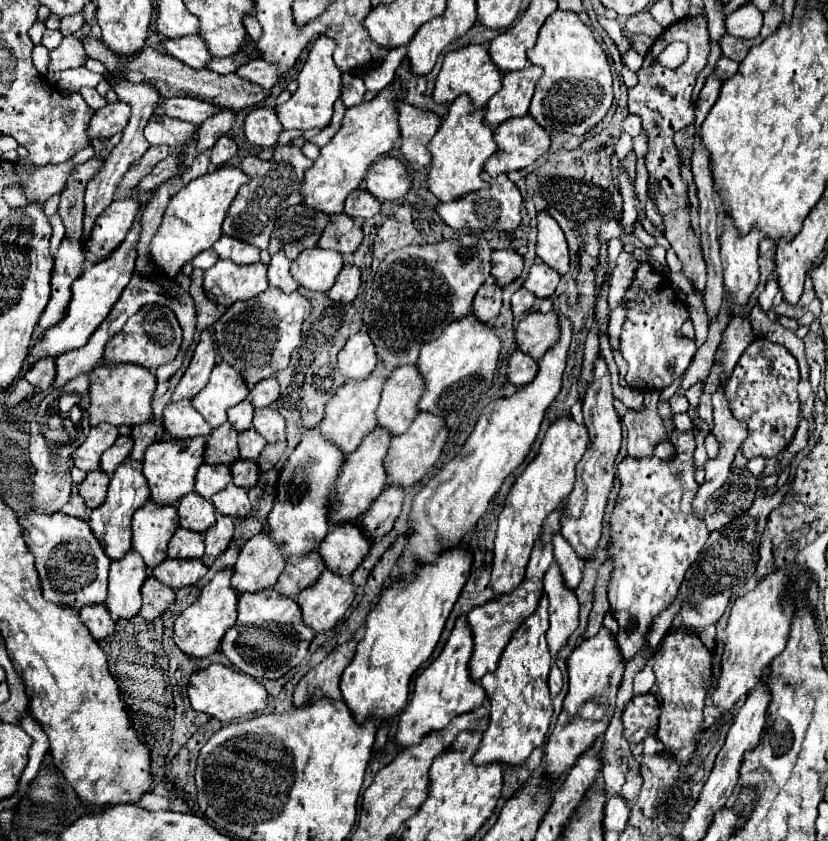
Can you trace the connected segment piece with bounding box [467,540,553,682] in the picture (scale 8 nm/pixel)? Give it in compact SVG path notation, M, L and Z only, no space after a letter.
M541 540L535 542L535 548L531 552L531 560L527 564L527 574L525 580L519 584L519 588L515 588L515 592L511 592L509 596L497 598L487 602L485 606L477 606L467 614L467 620L471 624L473 630L473 640L475 640L475 652L471 656L471 678L477 682L483 674L487 672L495 672L497 662L503 654L503 648L507 646L507 642L511 640L511 634L515 628L519 628L519 624L529 618L541 600L543 594L543 576L547 572L547 568L553 562L553 546L549 544L541 544Z

